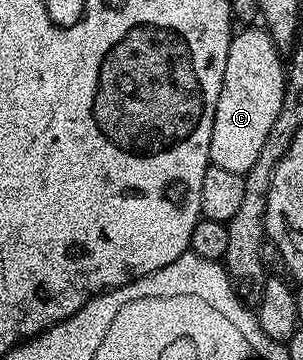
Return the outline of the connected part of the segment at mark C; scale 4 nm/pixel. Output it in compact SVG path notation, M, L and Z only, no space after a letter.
M245 26L234 35L227 50L227 70L223 70L223 86L215 106L211 134L209 135L209 162L223 166L223 170L244 173L251 170L271 125L279 118L285 93L287 64L269 33L261 26Z

